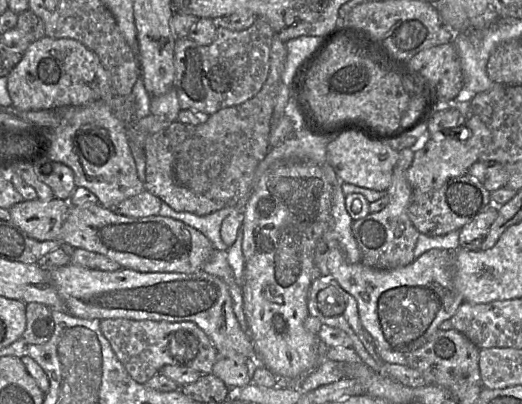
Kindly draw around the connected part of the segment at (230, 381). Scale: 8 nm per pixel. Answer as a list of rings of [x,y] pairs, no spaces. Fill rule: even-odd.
[[[242,354],[229,357],[218,357],[213,365],[212,373],[228,388],[242,388],[252,382],[249,375],[250,359]]]

